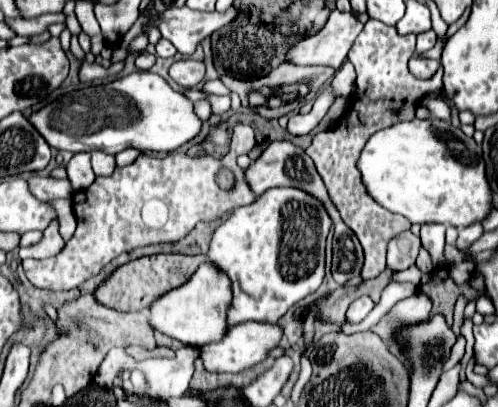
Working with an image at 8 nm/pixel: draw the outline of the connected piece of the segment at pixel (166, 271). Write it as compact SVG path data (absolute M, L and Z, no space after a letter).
M150 255L116 269L108 281L96 289L96 299L116 311L148 311L150 305L168 291L184 285L196 269L206 263L206 255Z

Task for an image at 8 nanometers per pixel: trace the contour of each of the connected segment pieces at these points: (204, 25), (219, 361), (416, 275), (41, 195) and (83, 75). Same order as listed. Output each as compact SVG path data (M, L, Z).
M232 5L228 11L212 11L212 13L202 13L202 11L192 11L188 7L172 7L166 9L164 13L152 11L150 23L156 23L160 27L160 33L164 39L174 43L174 47L182 55L192 55L196 45L204 39L210 37L214 31L222 29L226 23L232 23L236 17L242 15L240 5Z
M258 321L240 323L230 327L228 335L224 335L222 341L200 347L200 357L204 359L204 367L212 373L240 373L244 369L252 369L262 361L266 361L270 351L280 345L282 335L284 331L278 323L258 323Z
M416 265L414 267L410 267L410 269L406 269L406 271L402 271L402 273L396 273L394 275L394 281L412 281L414 285L424 285L424 283L428 283L428 281L432 281L432 277L434 277L434 273L422 273Z
M30 177L30 179L28 179L28 187L30 187L30 193L32 193L38 201L50 201L50 199L58 199L58 197L72 199L72 195L74 195L68 179Z
M82 63L80 65L80 81L88 83L88 81L96 81L96 79L104 79L108 75L108 71L98 65L98 63Z

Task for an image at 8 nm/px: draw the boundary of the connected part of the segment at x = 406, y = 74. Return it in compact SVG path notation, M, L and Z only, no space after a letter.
M370 19L348 53L348 61L352 61L352 65L356 67L356 89L352 99L348 101L348 111L344 117L340 117L336 127L318 133L312 145L306 149L318 173L322 175L330 199L334 199L334 205L338 207L344 223L358 235L362 243L366 257L362 269L364 279L372 279L384 273L388 241L398 233L408 231L412 225L406 217L390 213L368 195L356 163L366 141L376 131L400 121L416 119L416 107L422 101L422 97L426 97L428 91L442 87L442 69L438 69L430 79L418 79L408 71L406 63L412 57L414 49L416 35L400 37L396 35L394 27Z

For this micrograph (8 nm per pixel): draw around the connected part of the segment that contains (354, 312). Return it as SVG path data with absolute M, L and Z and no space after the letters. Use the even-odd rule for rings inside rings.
M358 297L350 307L348 307L348 313L346 313L346 319L350 323L360 323L364 321L364 317L374 309L374 301L370 297Z

